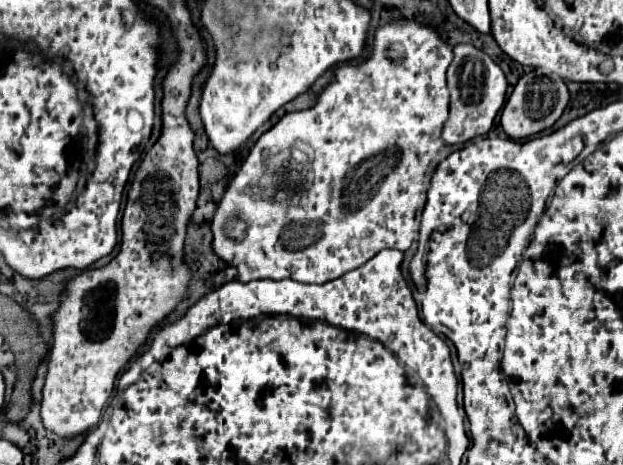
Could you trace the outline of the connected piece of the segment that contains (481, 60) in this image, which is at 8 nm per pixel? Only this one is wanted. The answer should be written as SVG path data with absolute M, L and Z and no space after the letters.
M456 44L452 52L454 60L450 62L446 72L450 90L450 114L444 122L442 138L444 142L454 146L454 144L464 144L466 140L472 140L476 136L482 136L492 128L492 122L504 104L508 82L500 66L492 62L488 54L474 48L472 44Z

